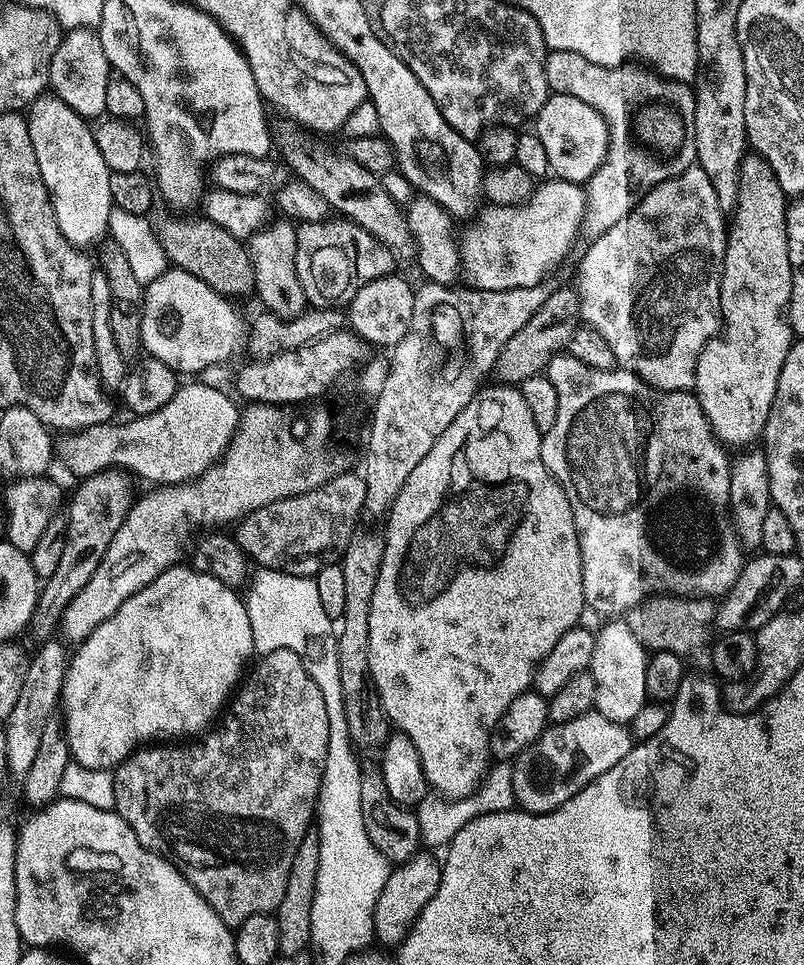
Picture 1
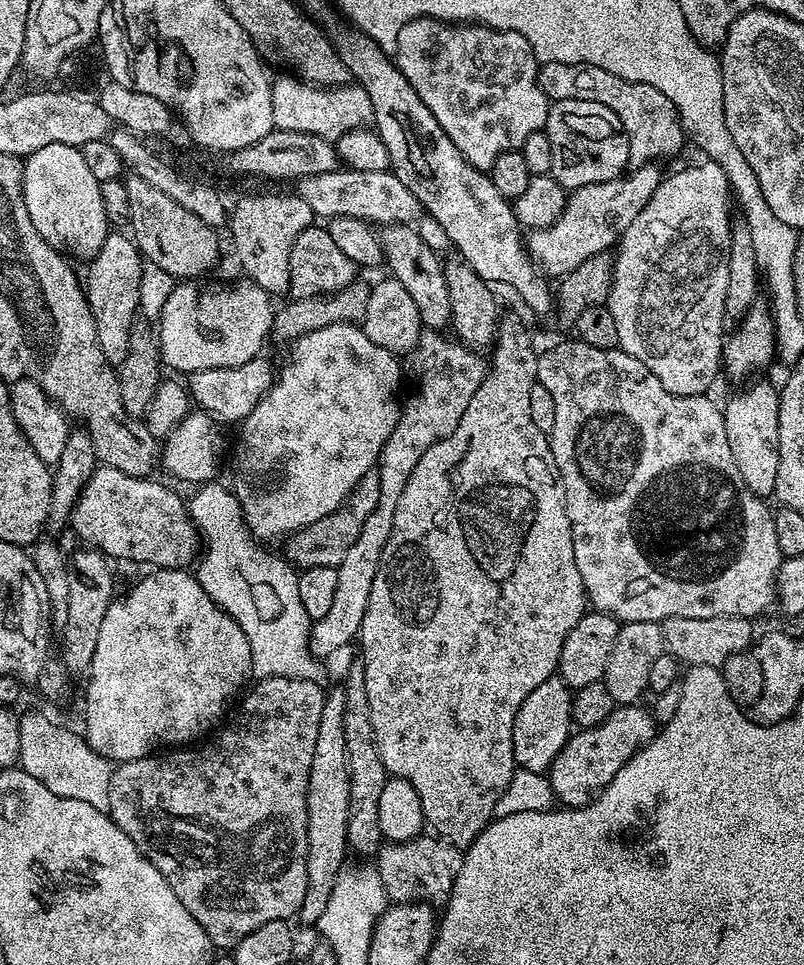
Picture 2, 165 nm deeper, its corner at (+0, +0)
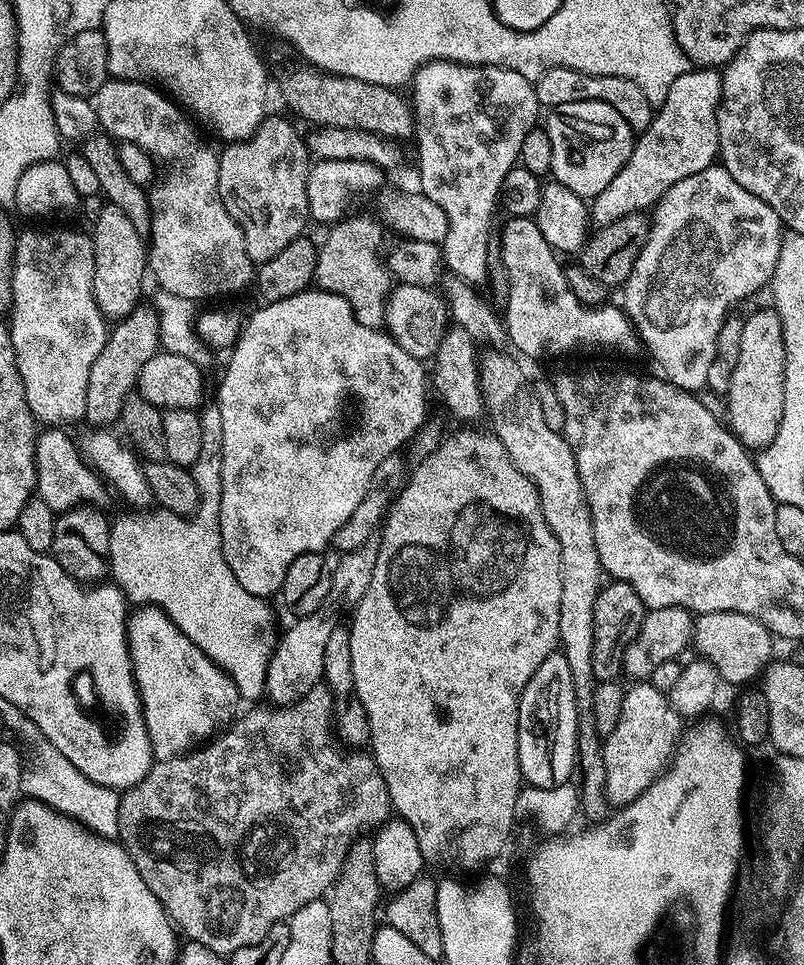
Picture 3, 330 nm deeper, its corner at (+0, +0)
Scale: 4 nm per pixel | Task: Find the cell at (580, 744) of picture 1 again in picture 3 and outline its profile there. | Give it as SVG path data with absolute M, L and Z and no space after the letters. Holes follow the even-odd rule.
M636 682L631 687L625 691L618 726L602 740L606 770L604 794L613 809L633 804L662 775L682 739L682 719L671 708L667 695L654 690L651 682Z

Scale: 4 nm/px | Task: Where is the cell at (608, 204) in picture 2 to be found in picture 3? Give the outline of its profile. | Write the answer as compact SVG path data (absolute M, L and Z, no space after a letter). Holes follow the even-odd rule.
M689 70L685 76L678 78L678 82L674 82L663 107L653 115L651 127L633 143L632 157L628 159L626 166L622 166L614 182L610 182L610 186L591 201L590 220L593 225L609 226L633 214L647 213L655 209L666 190L670 190L684 178L690 178L692 174L698 174L717 163L720 139L716 114L722 107L721 79L721 73L716 70Z

